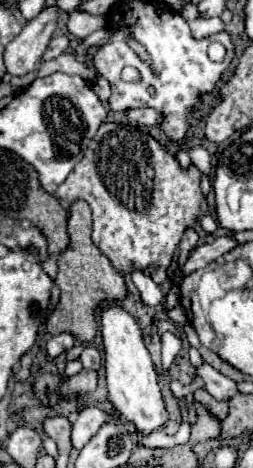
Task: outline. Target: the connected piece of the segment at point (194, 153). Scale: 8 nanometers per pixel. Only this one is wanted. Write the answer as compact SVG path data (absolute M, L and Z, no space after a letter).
M194 146L194 148L190 148L190 158L192 158L192 162L194 162L194 166L204 174L204 176L210 176L210 154L204 150L204 148L200 148L200 146Z

